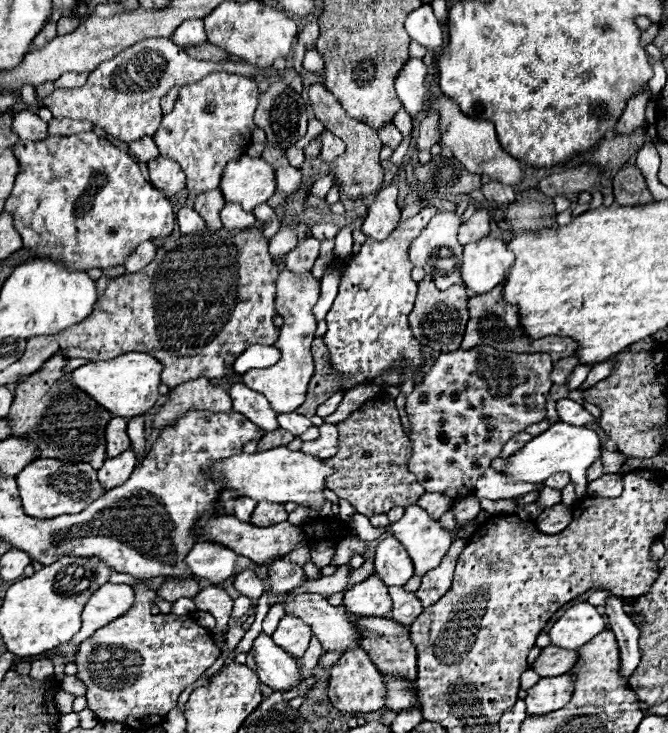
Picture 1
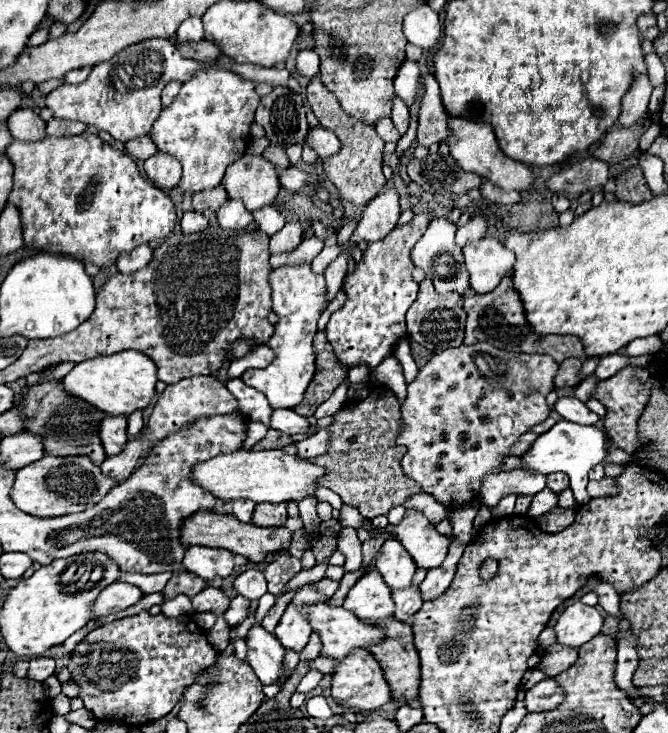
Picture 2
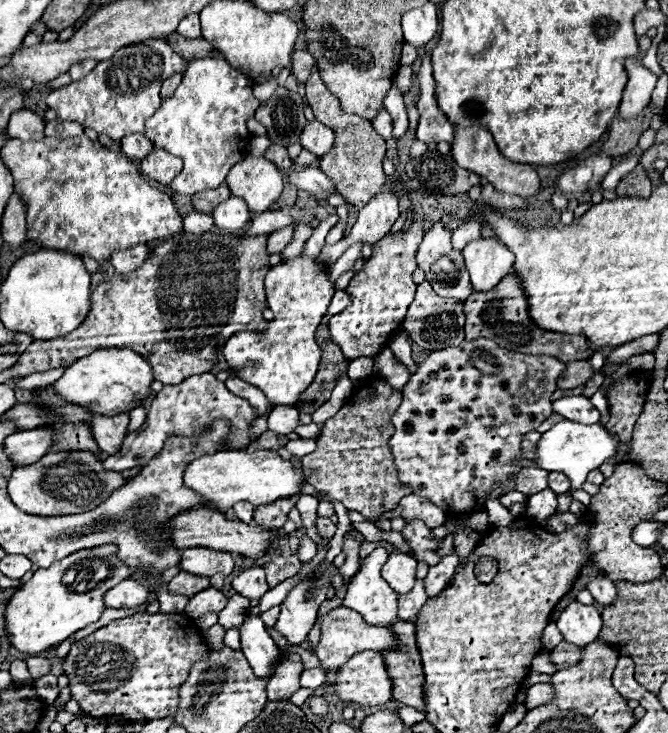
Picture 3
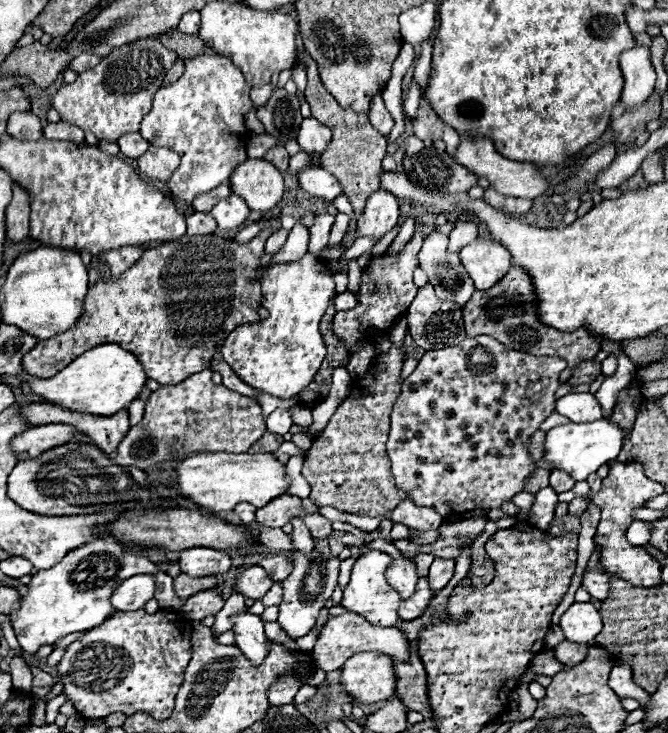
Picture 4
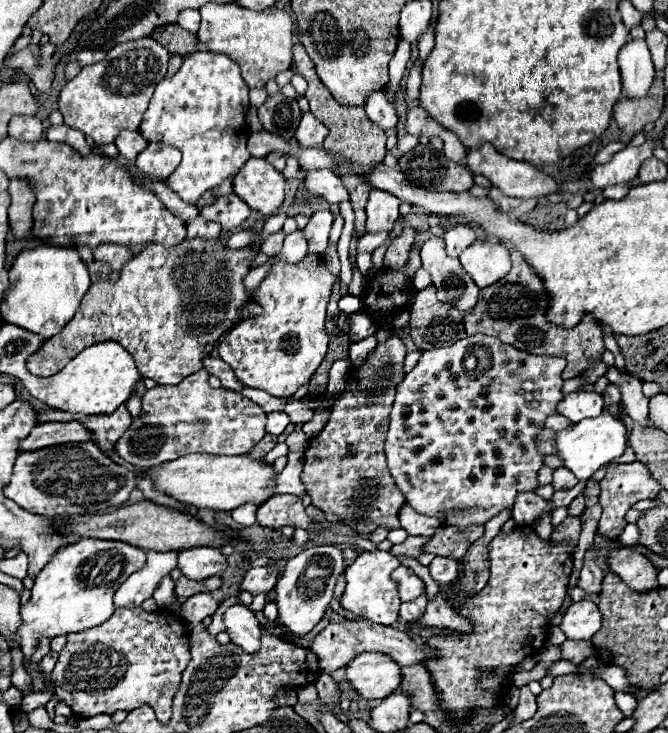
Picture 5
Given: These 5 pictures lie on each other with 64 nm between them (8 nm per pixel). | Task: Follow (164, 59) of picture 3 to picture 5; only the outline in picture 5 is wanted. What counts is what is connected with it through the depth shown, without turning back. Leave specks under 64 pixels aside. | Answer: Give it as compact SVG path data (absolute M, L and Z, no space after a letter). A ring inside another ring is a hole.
M152 38L114 46L102 62L82 68L80 74L60 90L58 110L64 116L64 124L92 136L98 146L112 144L122 130L138 130L154 86L166 76L170 56L172 54Z

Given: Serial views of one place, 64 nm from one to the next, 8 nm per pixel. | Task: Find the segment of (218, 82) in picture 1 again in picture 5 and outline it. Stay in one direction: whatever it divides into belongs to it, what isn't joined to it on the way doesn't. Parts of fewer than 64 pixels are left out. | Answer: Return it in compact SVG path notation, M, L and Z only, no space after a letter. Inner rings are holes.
M194 52L184 58L182 68L178 70L178 74L174 78L164 78L162 82L158 82L138 132L150 142L162 142L162 144L174 146L182 152L182 162L172 172L172 176L166 178L166 184L184 202L196 204L200 194L218 186L222 180L234 176L244 166L244 162L250 160L250 154L246 150L248 130L246 130L246 122L244 122L248 108L250 108L248 86L242 80L240 66L236 62L232 62L226 54Z

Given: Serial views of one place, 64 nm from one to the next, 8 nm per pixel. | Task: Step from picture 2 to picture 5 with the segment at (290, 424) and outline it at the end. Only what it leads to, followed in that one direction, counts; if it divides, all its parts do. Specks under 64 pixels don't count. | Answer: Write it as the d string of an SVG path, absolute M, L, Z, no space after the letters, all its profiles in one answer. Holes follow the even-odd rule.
M270 412L268 422L266 422L266 432L280 436L286 430L288 424L290 424L290 418L288 418L286 412Z

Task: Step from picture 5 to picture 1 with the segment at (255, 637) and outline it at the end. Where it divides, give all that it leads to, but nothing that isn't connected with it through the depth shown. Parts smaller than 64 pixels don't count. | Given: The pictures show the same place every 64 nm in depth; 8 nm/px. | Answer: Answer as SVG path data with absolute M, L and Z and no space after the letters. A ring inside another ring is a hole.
M260 634L254 640L252 650L256 652L256 666L262 684L274 688L276 692L278 690L288 692L296 690L304 682L296 660L282 648L278 648L270 636Z

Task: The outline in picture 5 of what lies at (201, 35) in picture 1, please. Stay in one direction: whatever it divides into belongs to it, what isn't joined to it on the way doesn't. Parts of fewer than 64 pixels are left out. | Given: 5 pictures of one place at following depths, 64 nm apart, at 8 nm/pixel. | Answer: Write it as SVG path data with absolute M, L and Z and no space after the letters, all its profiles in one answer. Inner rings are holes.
M184 10L178 16L178 26L182 26L186 32L198 32L198 24L200 24L200 12L198 10Z

